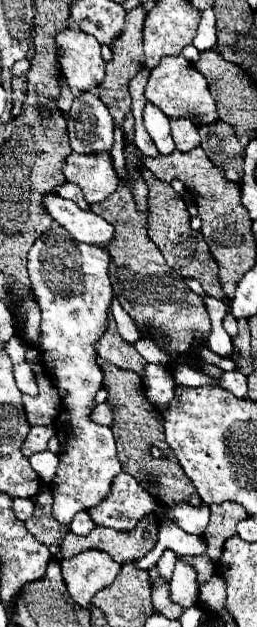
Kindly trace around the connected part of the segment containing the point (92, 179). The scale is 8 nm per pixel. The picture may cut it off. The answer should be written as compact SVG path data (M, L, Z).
M70 153L64 175L70 183L76 183L82 189L90 205L104 201L118 187L118 175L112 167L112 157L106 157L106 153L102 157Z

